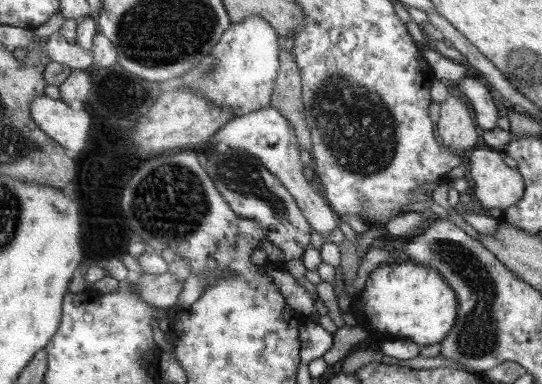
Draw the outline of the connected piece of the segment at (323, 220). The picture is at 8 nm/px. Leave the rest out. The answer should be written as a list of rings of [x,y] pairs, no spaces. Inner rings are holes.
[[[272,105],[263,110],[253,111],[243,116],[234,117],[229,123],[222,127],[223,131],[217,131],[211,138],[211,143],[205,147],[222,147],[223,144],[229,148],[245,150],[245,153],[255,156],[262,165],[275,175],[284,187],[292,193],[292,197],[299,205],[301,212],[307,217],[311,227],[319,235],[329,242],[333,230],[338,227],[339,215],[327,204],[322,193],[319,193],[312,182],[307,181],[303,175],[304,165],[300,159],[300,147],[297,143],[295,128],[289,124],[289,120],[282,116]]]

